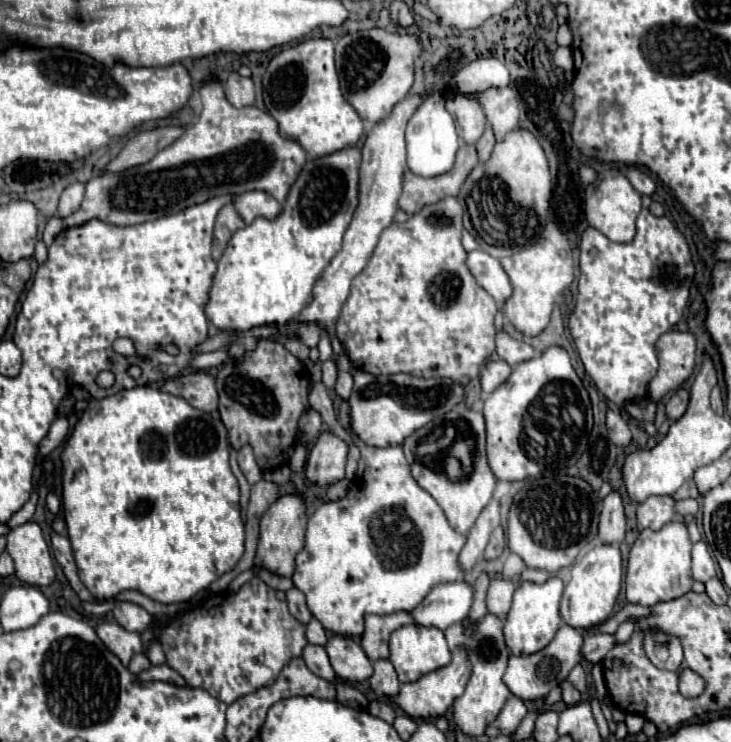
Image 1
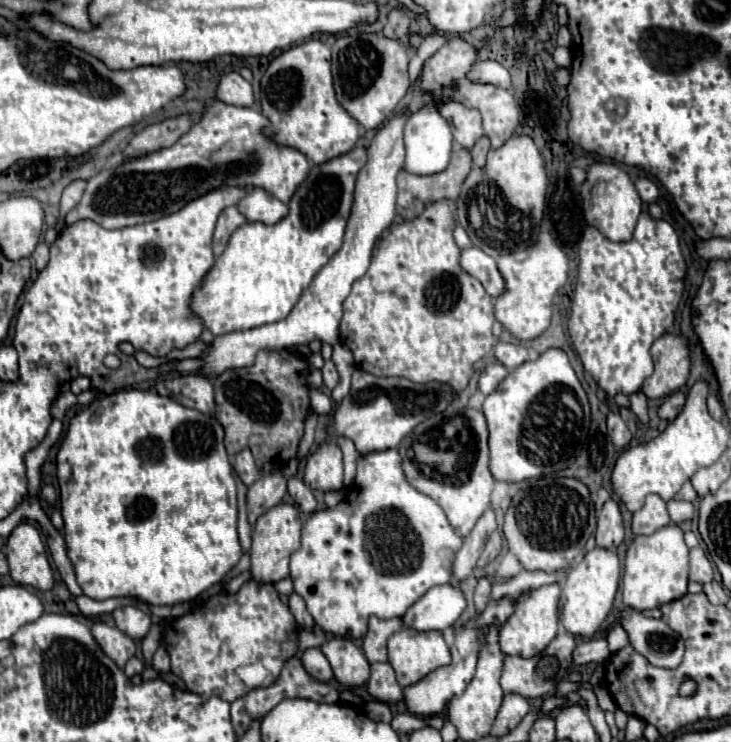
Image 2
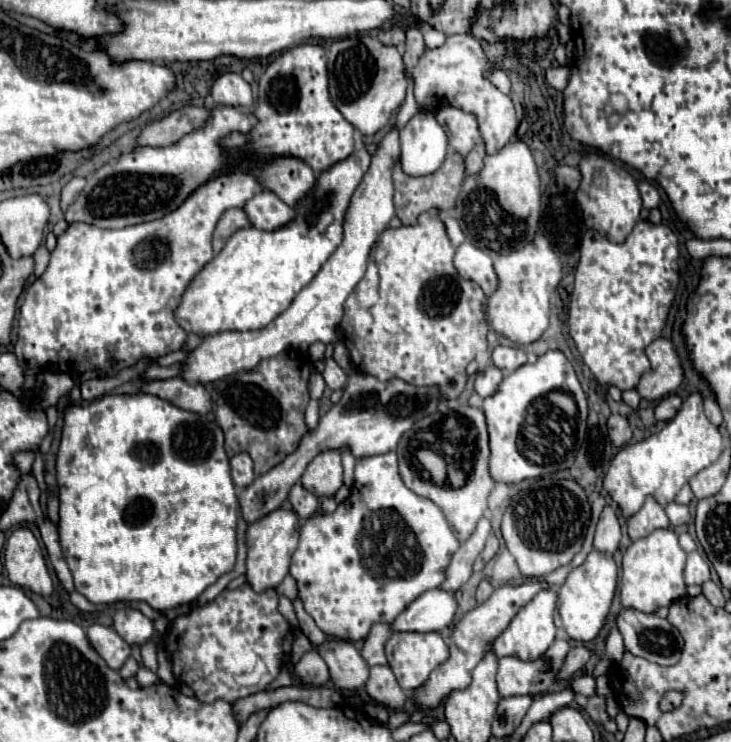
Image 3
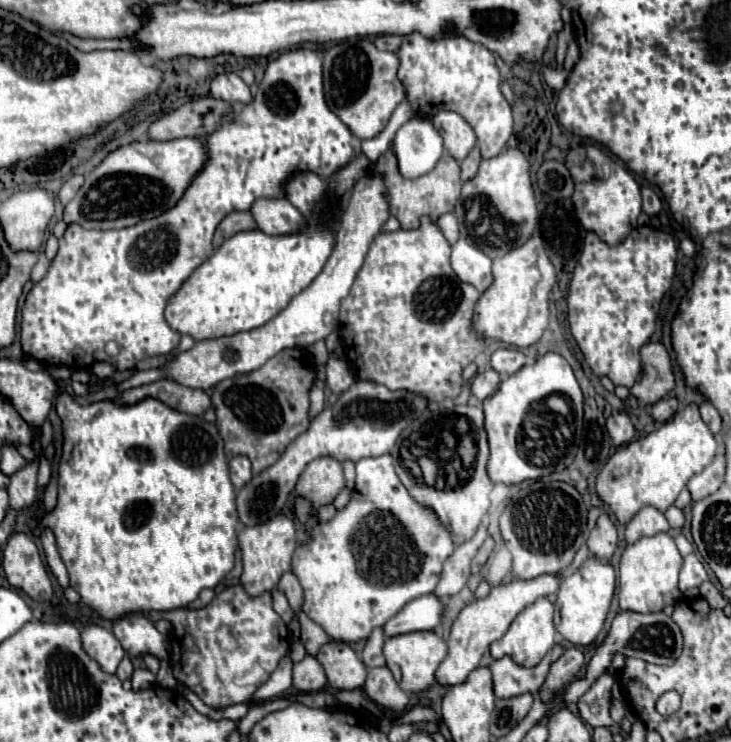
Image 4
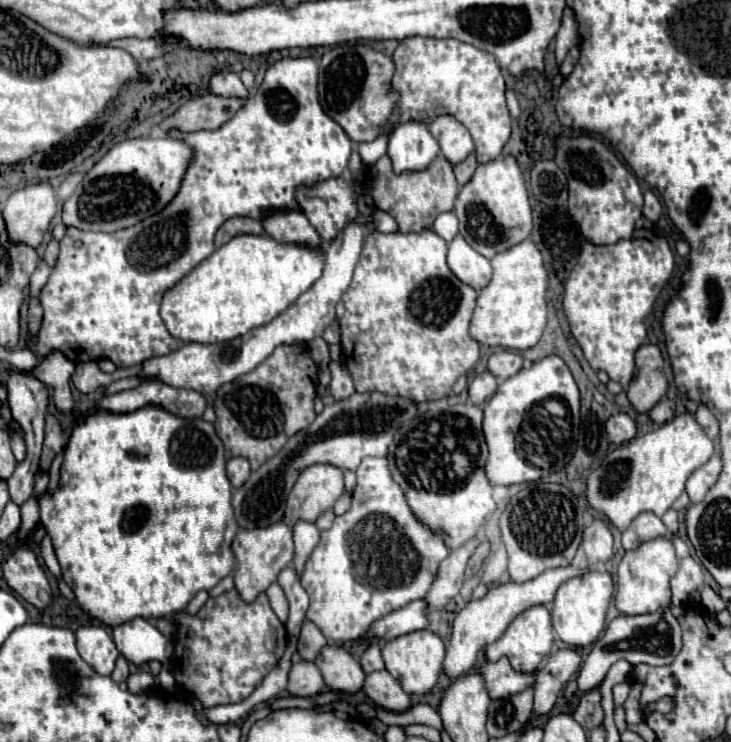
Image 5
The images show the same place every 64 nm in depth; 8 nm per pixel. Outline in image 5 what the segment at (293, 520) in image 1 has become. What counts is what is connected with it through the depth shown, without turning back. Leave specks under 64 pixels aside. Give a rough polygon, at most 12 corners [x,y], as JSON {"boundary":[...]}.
{"boundary":[[284,522],[240,530],[234,584],[254,602],[290,564]]}

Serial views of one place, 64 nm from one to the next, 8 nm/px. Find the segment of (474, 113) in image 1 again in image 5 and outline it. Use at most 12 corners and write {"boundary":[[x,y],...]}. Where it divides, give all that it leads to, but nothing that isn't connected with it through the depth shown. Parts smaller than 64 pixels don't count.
{"boundary":[[452,116],[436,118],[430,132],[450,164],[474,150],[468,130]]}

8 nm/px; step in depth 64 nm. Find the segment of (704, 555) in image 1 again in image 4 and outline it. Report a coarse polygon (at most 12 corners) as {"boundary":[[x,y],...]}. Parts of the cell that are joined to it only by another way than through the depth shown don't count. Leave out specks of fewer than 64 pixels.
{"boundary":[[696,554],[684,558],[680,594],[700,586],[708,574]]}

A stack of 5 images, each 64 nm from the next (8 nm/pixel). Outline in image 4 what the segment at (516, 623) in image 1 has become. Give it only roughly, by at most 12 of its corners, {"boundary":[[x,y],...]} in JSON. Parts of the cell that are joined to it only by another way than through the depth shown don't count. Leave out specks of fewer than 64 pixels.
{"boundary":[[536,600],[490,646],[510,656],[536,666],[556,644],[554,606]]}

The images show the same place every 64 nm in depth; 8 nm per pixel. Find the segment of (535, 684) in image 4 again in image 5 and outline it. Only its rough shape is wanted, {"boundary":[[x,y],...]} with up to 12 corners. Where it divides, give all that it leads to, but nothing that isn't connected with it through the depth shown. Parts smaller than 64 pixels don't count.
{"boundary":[[506,658],[482,664],[492,700],[534,686],[534,674],[514,672]]}

